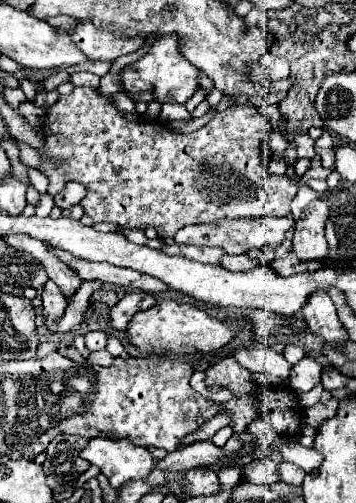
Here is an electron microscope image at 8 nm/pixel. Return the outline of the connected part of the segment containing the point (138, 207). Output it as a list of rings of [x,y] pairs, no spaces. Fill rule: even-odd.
[[[74,87],[74,91],[70,95],[60,95],[60,99],[52,107],[48,107],[46,117],[44,117],[44,145],[36,151],[40,153],[40,159],[42,159],[40,171],[50,181],[48,195],[60,193],[68,181],[78,181],[88,189],[86,197],[80,201],[80,207],[84,209],[84,215],[88,215],[92,221],[110,221],[120,227],[142,229],[142,231],[146,231],[148,227],[154,227],[158,231],[158,237],[166,239],[166,237],[174,237],[176,231],[186,225],[204,225],[204,223],[214,223],[214,221],[222,221],[222,219],[256,219],[256,217],[268,217],[268,215],[270,217],[290,215],[290,201],[296,195],[296,185],[286,175],[274,175],[262,157],[270,131],[272,131],[272,127],[270,127],[268,117],[264,117],[256,105],[244,105],[244,107],[228,107],[226,111],[218,113],[210,123],[206,123],[202,129],[198,129],[194,133],[188,133],[188,135],[174,133],[164,123],[126,121],[124,115],[112,105],[112,97],[100,97],[98,91],[90,89],[90,87]]]

